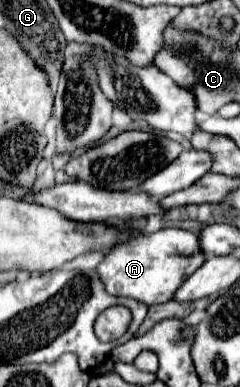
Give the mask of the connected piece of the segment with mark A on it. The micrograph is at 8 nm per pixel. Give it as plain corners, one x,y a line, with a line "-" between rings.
159,229
155,233
137,233
127,243
109,249
97,265
97,275
109,295
131,297
145,305
167,303
179,285
205,261
197,245
197,235
183,229

